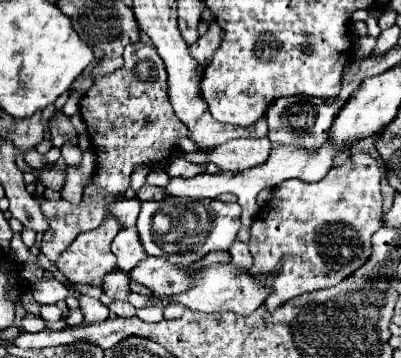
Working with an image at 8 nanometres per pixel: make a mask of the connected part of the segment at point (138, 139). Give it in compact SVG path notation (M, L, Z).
M136 42L136 44L128 44L124 48L122 56L124 56L124 66L112 74L98 76L94 86L80 100L80 114L88 126L90 140L92 140L94 152L96 152L96 164L98 164L98 168L94 172L92 186L88 186L84 190L84 198L78 206L72 206L66 200L58 200L58 202L44 200L42 202L42 212L50 222L50 230L42 238L42 254L52 264L56 264L58 254L64 252L78 234L94 230L102 224L102 220L106 216L106 206L120 200L120 192L130 186L130 174L136 164L148 164L148 162L150 164L166 164L166 160L172 156L174 140L178 136L188 134L184 124L172 112L172 104L168 100L168 86L166 86L166 68L164 68L164 62L160 60L156 48L152 48L144 42Z

